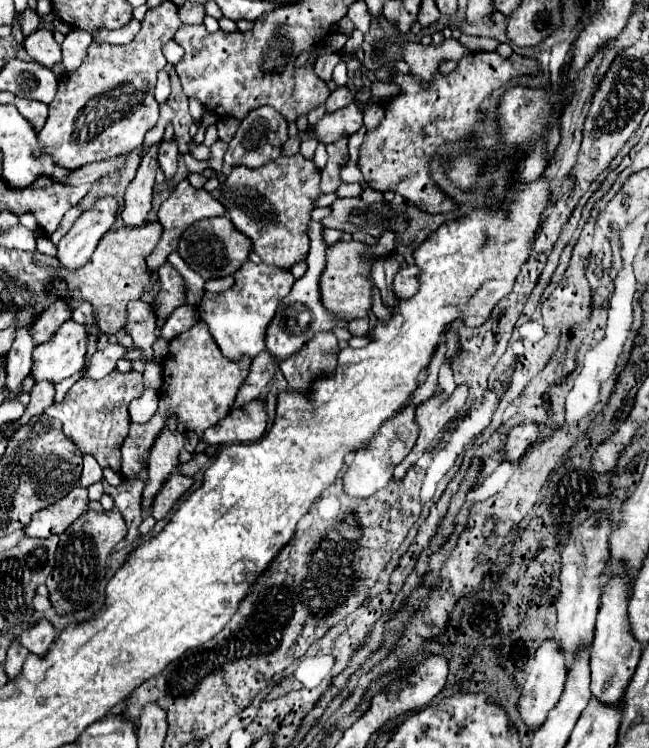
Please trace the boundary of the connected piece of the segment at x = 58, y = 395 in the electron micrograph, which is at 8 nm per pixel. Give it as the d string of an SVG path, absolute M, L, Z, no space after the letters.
M86 362L86 365L77 373L73 374L73 376L66 378L62 382L58 383L55 385L55 397L54 397L54 402L61 402L63 400L65 394L68 392L69 388L77 382L80 378L83 377L85 374L85 370L87 370L87 366L89 366L89 362Z

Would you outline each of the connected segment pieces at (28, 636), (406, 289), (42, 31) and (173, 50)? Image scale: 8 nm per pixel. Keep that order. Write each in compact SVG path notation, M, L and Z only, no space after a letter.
M45 618L39 620L35 626L31 626L29 630L23 630L19 636L19 642L37 656L43 656L43 652L49 650L53 640L55 640L55 628Z
M401 274L395 276L395 282L393 282L395 296L409 298L409 296L413 296L417 292L417 288L419 288L419 282L415 278L403 278Z
M39 28L35 34L27 36L23 40L23 48L31 56L31 60L47 68L53 68L55 64L61 62L61 46L55 42L51 30L47 28Z
M171 40L163 47L163 54L168 63L175 65L181 60L184 50L174 40Z

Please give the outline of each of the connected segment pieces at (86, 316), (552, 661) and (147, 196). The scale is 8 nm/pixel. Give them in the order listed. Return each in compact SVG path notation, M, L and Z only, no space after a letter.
M87 302L81 303L75 312L72 312L72 319L75 320L75 322L79 322L79 324L84 324L87 327L87 334L91 334L92 327L95 322L92 314L93 308L91 304Z
M543 640L541 646L535 652L535 664L531 674L527 676L527 682L523 686L521 698L519 698L519 712L525 720L525 724L535 730L543 724L543 720L547 718L547 712L559 702L559 696L563 692L563 684L567 678L567 668L565 668L565 656L563 650L559 650L557 640Z
M159 144L149 148L149 152L141 158L141 166L137 170L135 180L127 186L125 204L121 212L125 226L141 226L147 220L147 212L151 210L151 192L155 184L155 172L159 168L157 150L159 150Z

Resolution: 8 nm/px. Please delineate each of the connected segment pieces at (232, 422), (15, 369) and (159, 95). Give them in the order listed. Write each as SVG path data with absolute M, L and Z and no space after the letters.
M253 400L239 410L229 412L219 424L203 432L207 444L235 444L259 440L267 426L267 414L261 400Z
M27 324L27 326L17 330L17 338L15 338L11 352L7 354L7 362L5 362L5 372L7 372L5 390L9 390L11 398L21 394L23 380L33 366L33 362L31 362L33 348L35 348L35 344L31 340L31 330L29 330L29 324Z
M163 70L159 76L157 76L157 88L155 88L155 98L159 102L165 102L167 96L171 94L171 86L169 86L169 74Z

